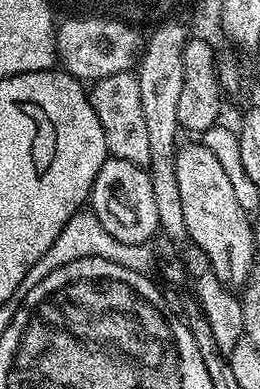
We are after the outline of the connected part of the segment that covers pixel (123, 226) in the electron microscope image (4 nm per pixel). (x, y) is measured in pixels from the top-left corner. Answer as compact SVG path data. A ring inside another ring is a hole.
M106 159L103 169L99 169L99 177L95 177L93 182L91 210L103 229L107 229L111 237L119 237L119 241L149 243L152 235L158 234L160 221L150 172L131 161Z

